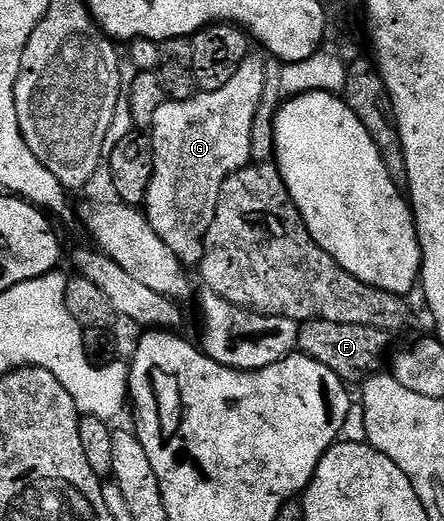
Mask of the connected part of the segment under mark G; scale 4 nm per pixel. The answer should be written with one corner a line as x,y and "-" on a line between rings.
251,53
224,89
204,91
192,99
160,105
152,128
154,172
144,204
146,219
160,233
183,265
197,264
204,240
216,215
220,189
226,178
252,159
252,121
264,91
266,59

